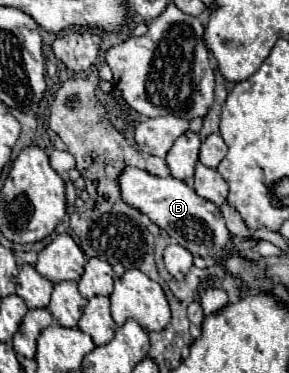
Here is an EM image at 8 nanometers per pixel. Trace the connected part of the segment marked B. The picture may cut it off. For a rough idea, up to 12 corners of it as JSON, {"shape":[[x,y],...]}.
{"shape":[[124,168],[126,204],[194,256],[220,260],[232,234],[178,178]]}

